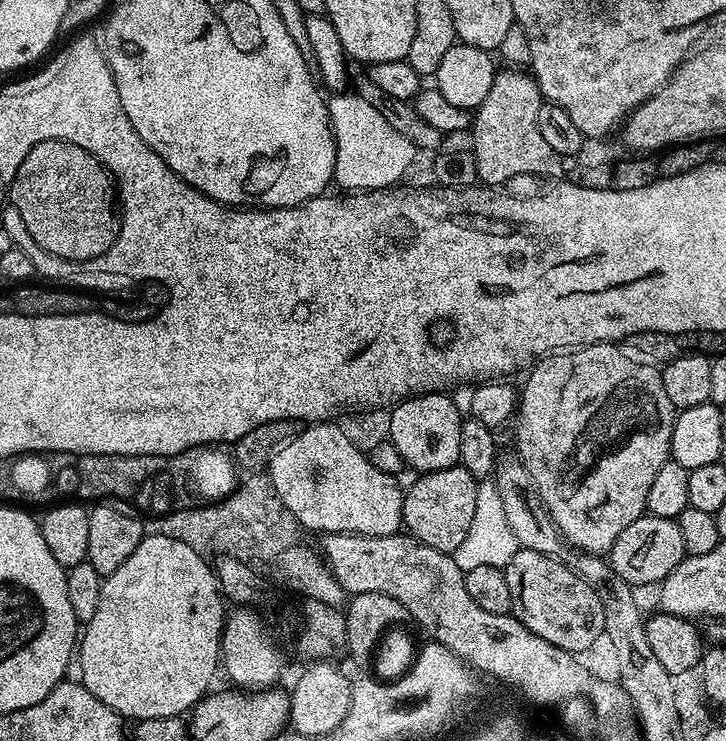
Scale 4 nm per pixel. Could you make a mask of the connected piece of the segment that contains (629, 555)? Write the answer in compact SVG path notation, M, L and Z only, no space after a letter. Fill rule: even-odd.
M645 514L630 522L630 526L626 526L622 534L618 534L610 553L610 563L618 578L622 578L627 584L656 586L684 561L685 555L682 530L676 519Z

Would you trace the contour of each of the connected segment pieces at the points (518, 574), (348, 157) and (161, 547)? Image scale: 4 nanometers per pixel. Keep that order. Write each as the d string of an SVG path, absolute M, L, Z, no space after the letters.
M521 547L514 554L514 558L510 558L507 568L504 569L504 577L506 586L510 586L511 615L520 620L522 626L526 626L526 630L538 634L538 638L544 638L546 642L575 654L584 654L582 652L586 651L596 639L601 639L604 631L604 615L598 594L588 585L588 581L583 580L573 568L567 568L561 560Z
M355 92L335 93L327 101L335 138L335 185L346 192L395 187L414 160L413 144L394 129L380 110Z
M146 534L142 538L142 542L138 542L134 554L130 554L130 558L126 558L126 562L122 562L122 566L118 566L118 570L103 577L98 606L94 609L94 618L83 625L82 635L78 640L78 664L80 660L78 680L86 690L90 690L90 694L94 694L94 698L98 698L98 702L106 702L106 706L110 706L110 710L114 710L120 717L132 722L170 718L171 716L183 717L185 714L191 713L192 709L196 707L196 703L202 697L207 696L213 687L212 679L215 678L216 672L218 676L218 669L221 667L221 640L226 619L226 609L224 610L226 600L220 591L220 583L216 581L213 565L209 561L207 564L204 559L205 557L201 553L194 551L189 544L178 538Z

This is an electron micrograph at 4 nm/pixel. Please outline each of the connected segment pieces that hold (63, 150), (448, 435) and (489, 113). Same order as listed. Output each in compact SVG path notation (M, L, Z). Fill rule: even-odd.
M51 140L40 152L33 150L26 159L28 164L22 164L14 182L7 185L6 200L17 208L42 250L63 260L86 262L117 247L118 196L112 177L94 154L70 142Z
M431 392L425 396L415 396L409 400L403 400L392 410L388 439L402 454L405 465L413 468L413 473L437 472L447 468L455 468L460 463L460 426L462 415L456 409L456 404L451 400L451 395L442 392Z
M512 66L497 71L494 86L490 86L490 94L486 94L479 108L475 109L470 124L470 150L476 159L481 185L500 186L496 184L504 184L515 176L565 175L565 157L559 156L542 139L542 134L538 134L538 110L541 103L535 76Z

